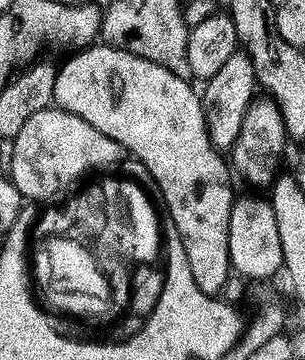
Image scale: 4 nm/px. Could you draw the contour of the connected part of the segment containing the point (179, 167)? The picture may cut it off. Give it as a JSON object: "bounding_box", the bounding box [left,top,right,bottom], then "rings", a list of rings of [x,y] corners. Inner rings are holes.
{"bounding_box":[55,43,235,298],"rings":[[[104,43],[94,44],[92,47],[78,52],[64,66],[63,64],[57,71],[57,82],[55,83],[55,105],[58,110],[75,115],[79,119],[83,119],[87,123],[91,123],[91,127],[95,127],[95,131],[103,131],[103,135],[107,135],[115,143],[119,143],[125,148],[126,154],[130,158],[139,160],[145,164],[147,171],[151,171],[151,175],[155,179],[155,183],[159,183],[159,187],[163,191],[163,199],[165,205],[171,211],[171,219],[175,219],[175,226],[179,227],[179,232],[186,243],[187,256],[191,261],[193,275],[195,275],[195,283],[199,283],[199,291],[203,291],[203,295],[208,297],[220,298],[221,293],[225,289],[225,284],[231,278],[231,266],[229,256],[231,255],[231,211],[233,210],[233,202],[235,194],[229,186],[230,166],[223,158],[222,150],[217,149],[213,145],[209,137],[208,121],[205,118],[205,103],[200,92],[192,89],[189,81],[179,79],[175,75],[171,75],[171,71],[167,71],[167,67],[159,67],[159,63],[151,63],[147,59],[139,59],[139,55],[131,55],[127,51],[119,51],[113,49]]]}

